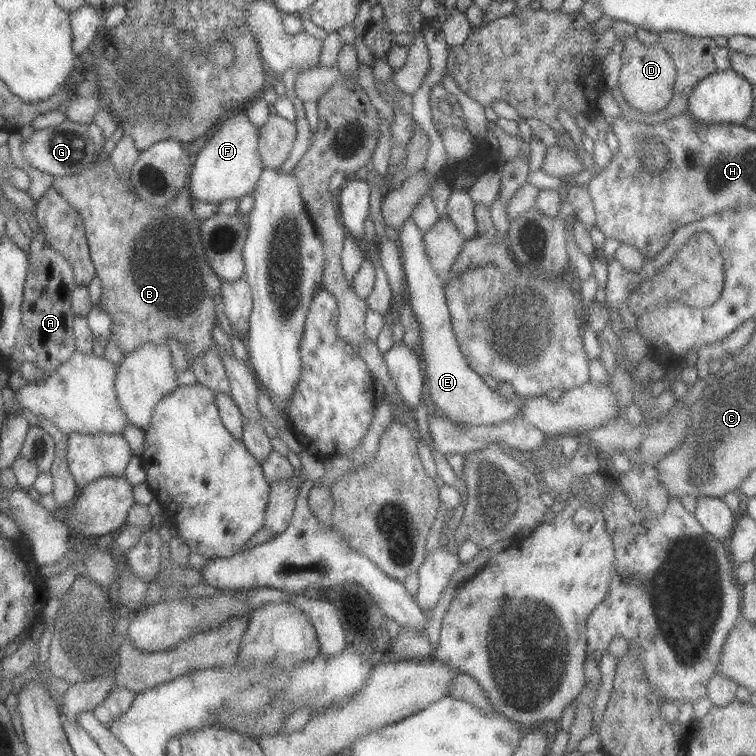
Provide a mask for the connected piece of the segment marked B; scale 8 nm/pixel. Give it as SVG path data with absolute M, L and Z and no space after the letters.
M103 157L77 174L54 176L51 188L59 192L82 218L88 256L100 283L97 307L111 318L108 338L115 341L119 356L131 352L139 344L165 343L168 337L177 340L182 348L186 346L192 358L209 350L214 342L211 339L215 319L213 297L215 293L219 295L221 281L211 273L205 261L198 236L201 220L193 216L191 201L194 199L189 190L181 188L173 200L161 208L147 207L133 192L129 176L119 176L111 162Z

